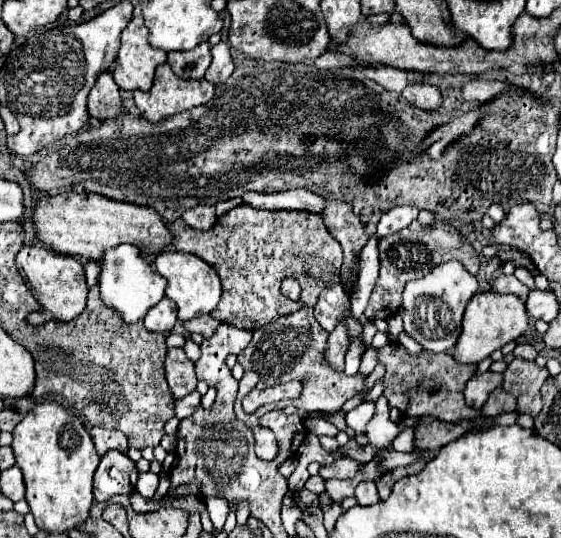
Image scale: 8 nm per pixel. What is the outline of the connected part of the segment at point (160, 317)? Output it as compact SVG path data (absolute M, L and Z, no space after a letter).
M164 297L160 303L154 305L152 311L146 313L144 317L144 325L150 331L158 331L158 333L166 333L174 327L176 323L176 303L170 301L168 297Z

